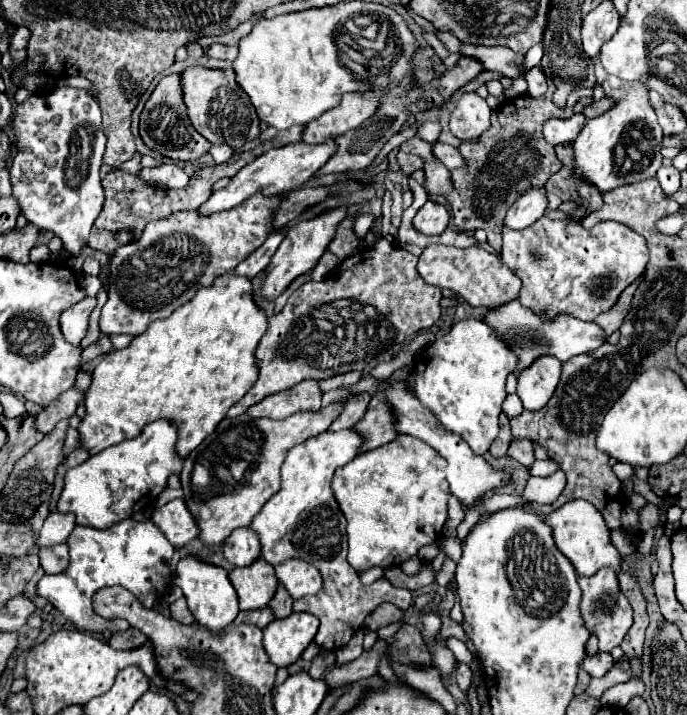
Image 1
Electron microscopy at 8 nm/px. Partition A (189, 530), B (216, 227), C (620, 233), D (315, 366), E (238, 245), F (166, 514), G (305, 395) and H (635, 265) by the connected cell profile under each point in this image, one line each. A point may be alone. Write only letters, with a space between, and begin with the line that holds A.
A F
B E
C H
D
G

